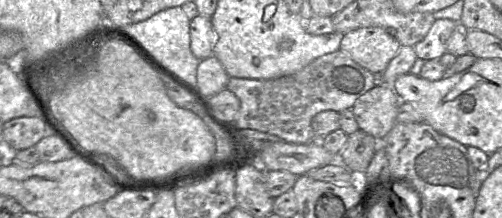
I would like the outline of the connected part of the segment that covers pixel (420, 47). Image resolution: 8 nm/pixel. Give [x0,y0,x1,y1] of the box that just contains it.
[413,19,458,61]

